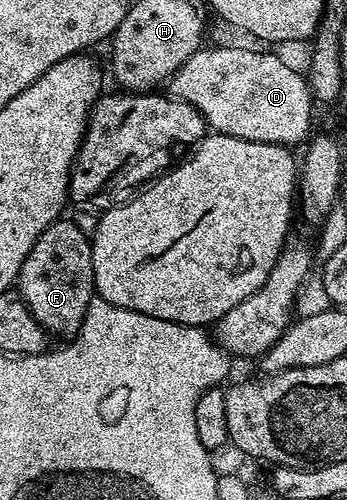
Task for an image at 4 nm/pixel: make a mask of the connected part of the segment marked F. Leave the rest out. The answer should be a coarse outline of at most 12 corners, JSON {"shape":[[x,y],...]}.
{"shape":[[60,219],[17,292],[48,334],[74,338],[96,296],[88,234]]}

